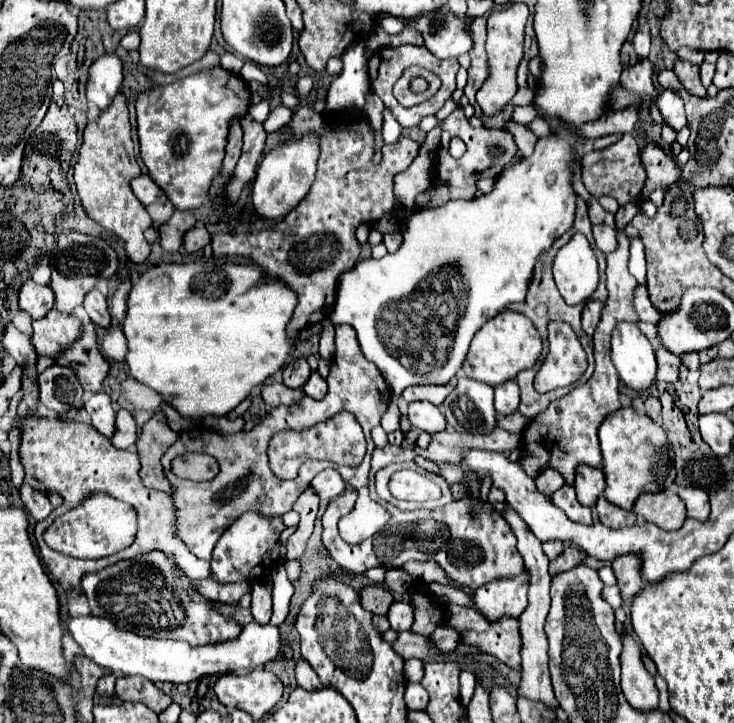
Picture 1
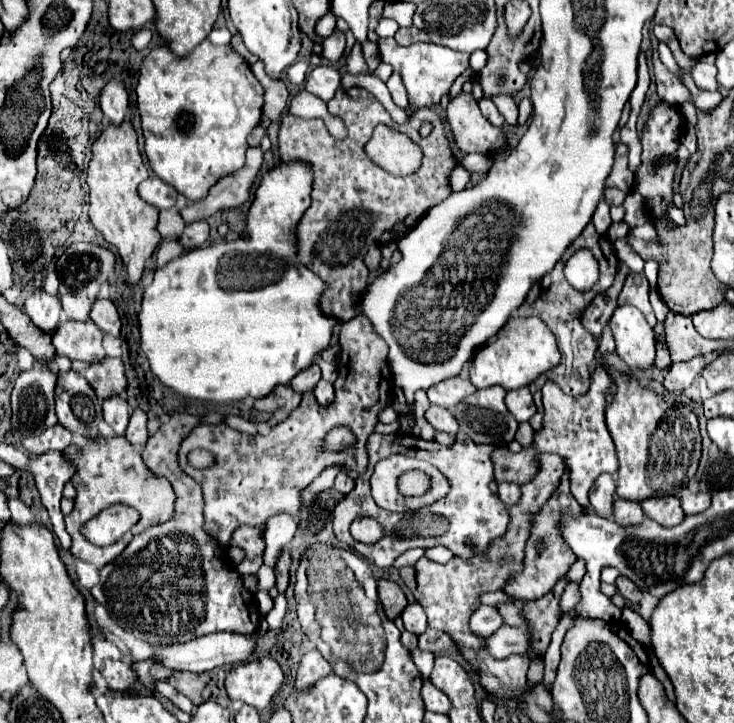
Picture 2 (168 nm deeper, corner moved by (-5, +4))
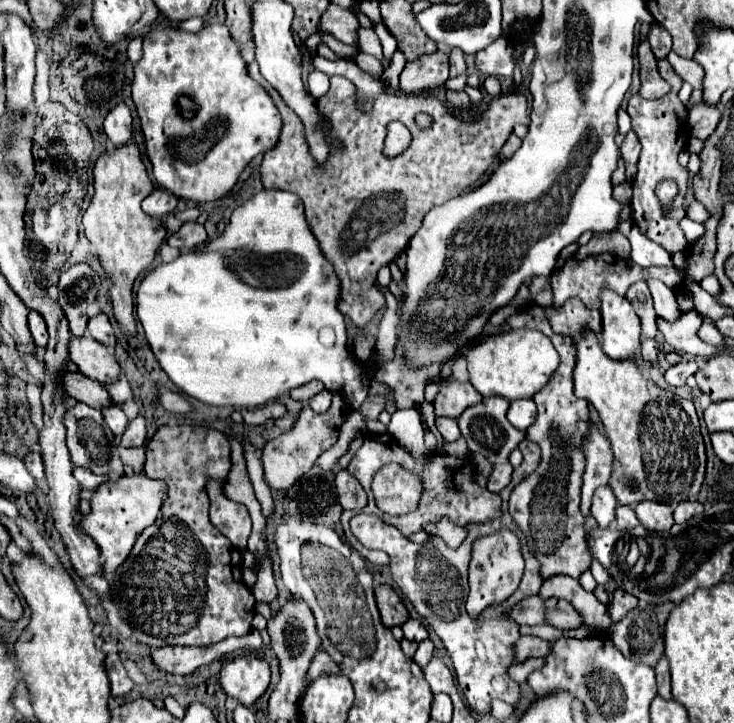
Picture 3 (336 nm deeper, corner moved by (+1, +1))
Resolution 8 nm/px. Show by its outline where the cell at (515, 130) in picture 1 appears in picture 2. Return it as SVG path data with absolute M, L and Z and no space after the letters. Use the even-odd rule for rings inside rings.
M482 98L482 100L478 100L478 104L480 104L482 114L484 114L494 126L500 126L500 118L502 118L502 114L496 110L494 102L492 102L490 98Z

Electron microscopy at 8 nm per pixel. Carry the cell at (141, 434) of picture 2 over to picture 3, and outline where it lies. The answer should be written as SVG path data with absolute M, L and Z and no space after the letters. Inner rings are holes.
M138 415L134 421L128 423L126 431L122 433L122 445L124 447L142 447L144 437L146 437L146 423L144 423L144 417Z

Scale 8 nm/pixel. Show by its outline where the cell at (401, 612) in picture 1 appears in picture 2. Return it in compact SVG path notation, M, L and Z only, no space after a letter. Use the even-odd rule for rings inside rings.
M408 604L406 610L402 612L402 620L404 620L406 630L412 634L422 634L428 628L426 614L424 614L424 608L420 604Z

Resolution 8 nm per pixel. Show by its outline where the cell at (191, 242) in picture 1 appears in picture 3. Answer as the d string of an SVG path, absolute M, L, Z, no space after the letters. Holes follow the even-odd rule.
M184 223L180 227L180 231L174 233L172 237L168 239L168 245L188 251L188 249L194 249L206 241L206 229L200 223ZM172 237L174 237L174 241L172 241Z

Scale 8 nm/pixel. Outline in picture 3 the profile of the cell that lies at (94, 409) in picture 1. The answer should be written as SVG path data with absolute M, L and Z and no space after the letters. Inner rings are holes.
M110 405L110 407L104 407L102 409L102 415L104 415L104 421L106 425L112 429L114 435L122 435L126 425L128 425L128 419L124 415L124 411L120 409L120 405Z

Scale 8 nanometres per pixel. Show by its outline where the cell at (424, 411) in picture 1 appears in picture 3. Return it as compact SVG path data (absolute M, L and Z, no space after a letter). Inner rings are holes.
M436 417L436 429L442 433L444 441L456 441L460 437L460 429L456 425L456 419Z

